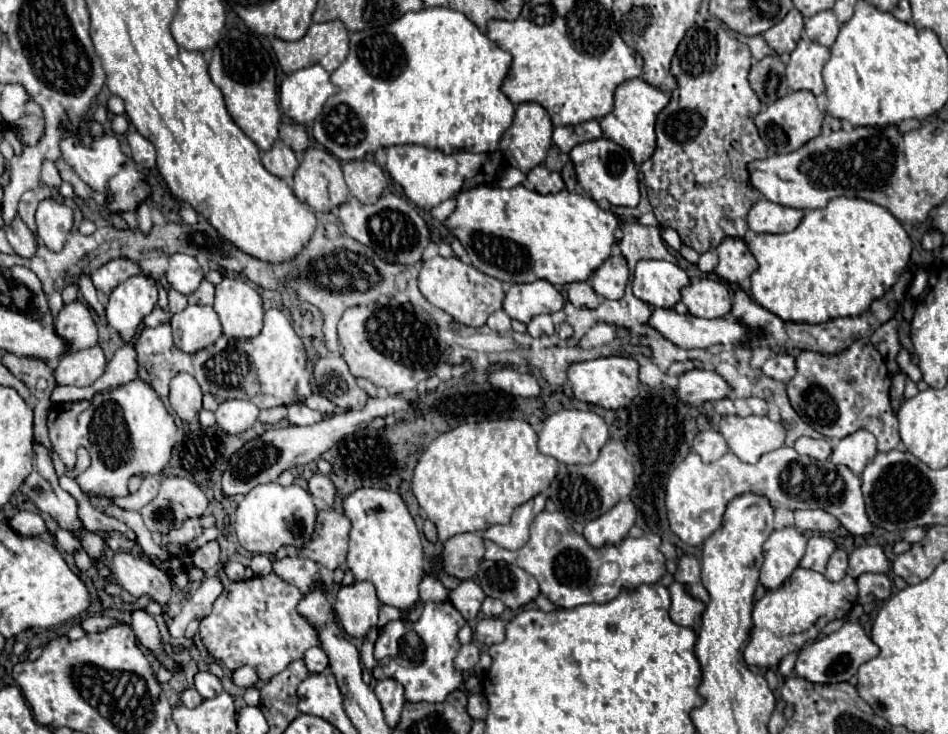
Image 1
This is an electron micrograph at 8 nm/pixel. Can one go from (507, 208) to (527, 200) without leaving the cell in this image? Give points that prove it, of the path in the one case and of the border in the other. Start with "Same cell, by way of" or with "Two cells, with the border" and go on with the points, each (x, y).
Same cell, by way of (517, 205)

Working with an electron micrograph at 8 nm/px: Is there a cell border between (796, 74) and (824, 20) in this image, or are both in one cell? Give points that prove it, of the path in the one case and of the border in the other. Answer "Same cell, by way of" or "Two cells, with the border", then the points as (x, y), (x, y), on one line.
Two cells, with the border (803, 37), (830, 48)

